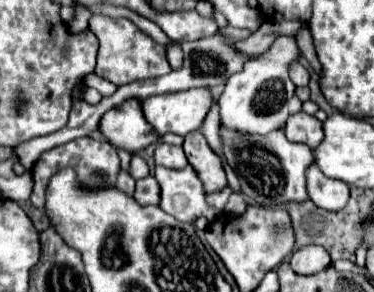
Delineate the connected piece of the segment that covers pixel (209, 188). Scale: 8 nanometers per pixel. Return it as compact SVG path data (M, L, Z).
M199 130L185 136L183 150L187 154L189 164L195 168L199 178L203 178L205 192L215 192L215 190L221 190L227 186L227 178L225 178L221 160L211 150L211 146L207 144L205 136Z

